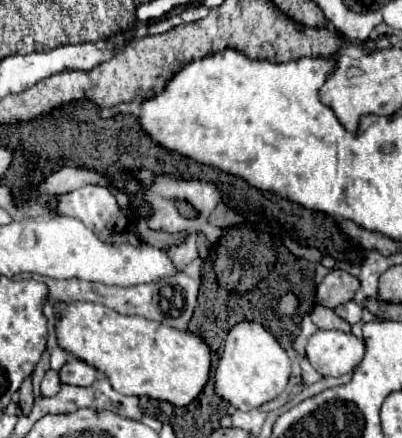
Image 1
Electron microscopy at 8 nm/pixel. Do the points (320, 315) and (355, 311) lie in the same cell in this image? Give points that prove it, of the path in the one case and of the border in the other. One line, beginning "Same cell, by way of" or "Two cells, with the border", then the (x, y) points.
Two cells, with the border (335, 309), (336, 314), (338, 314), (340, 318), (346, 320), (346, 322), (349, 322), (351, 325)

